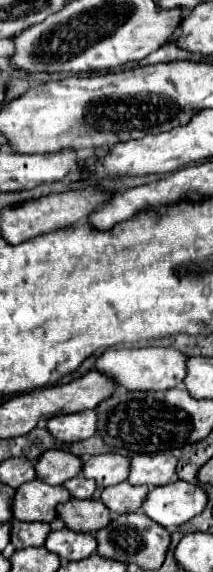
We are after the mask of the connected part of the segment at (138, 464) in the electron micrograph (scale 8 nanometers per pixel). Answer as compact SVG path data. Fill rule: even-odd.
M167 451L135 453L132 455L132 471L128 481L132 485L168 485L176 475L178 459Z

